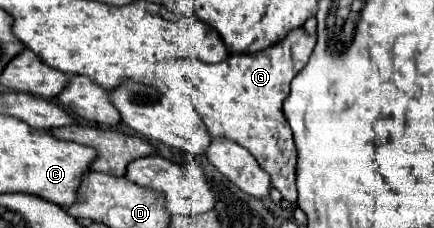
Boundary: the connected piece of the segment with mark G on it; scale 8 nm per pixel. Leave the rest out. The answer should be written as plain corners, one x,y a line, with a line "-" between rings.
296,28
282,42
274,44
272,48
266,48
264,52
256,52
252,56
250,54
230,54
228,62
220,62
220,64
204,64
204,62
196,62
196,60
172,60
172,64
162,62
156,70
156,76
166,86
166,90
170,90
172,84
176,84
176,82
188,82
188,94
184,90
184,112
188,112
188,106
194,108
198,112
198,116
202,118
202,122
206,124
212,138
230,138
232,142
250,150
250,154
258,160
258,164
272,176
272,186
284,196
286,202
292,202
292,204
298,198
298,192
296,192
298,152
292,142
292,130
290,130
286,118
282,116
282,102
290,94
292,78
306,66
310,54
314,50
314,42
316,42
316,38
308,36
304,32
304,28

